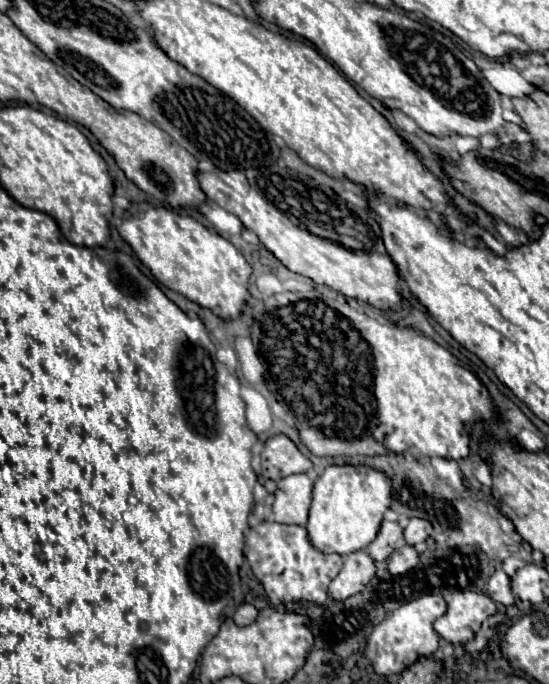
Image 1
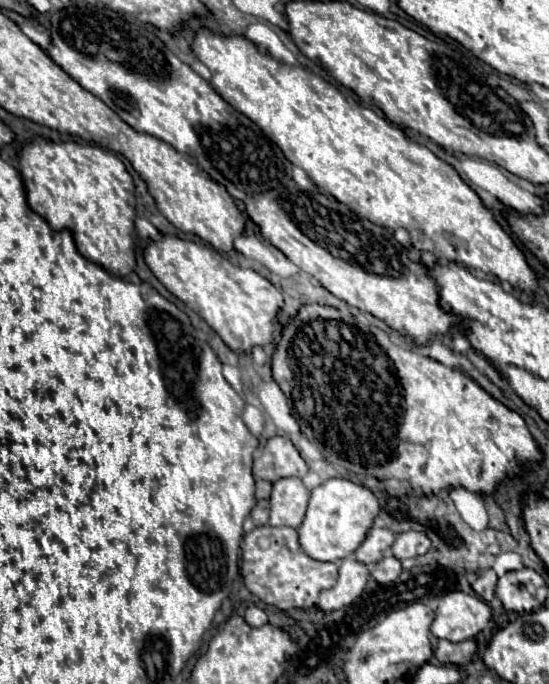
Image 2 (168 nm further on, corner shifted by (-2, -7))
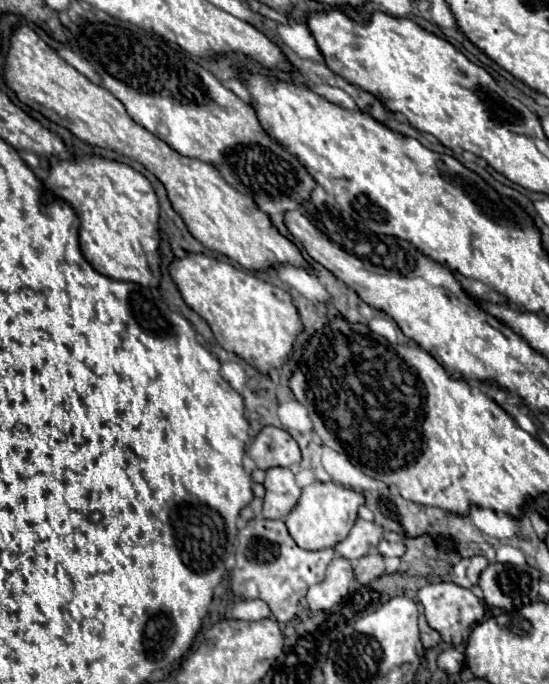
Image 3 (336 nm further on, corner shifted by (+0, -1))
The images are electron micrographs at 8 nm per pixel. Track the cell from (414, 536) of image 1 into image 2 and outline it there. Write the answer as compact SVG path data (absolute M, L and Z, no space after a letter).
M406 531L396 535L396 541L392 543L392 555L398 559L406 559L406 557L418 557L424 555L430 549L430 539L426 537L426 533L418 533L418 531Z

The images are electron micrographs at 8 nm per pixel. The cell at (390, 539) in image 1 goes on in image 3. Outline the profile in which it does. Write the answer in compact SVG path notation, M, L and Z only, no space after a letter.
M358 519L356 525L352 527L350 535L342 543L338 543L336 549L348 561L358 561L360 557L376 551L376 545L380 543L382 535L384 535L384 529L380 525Z

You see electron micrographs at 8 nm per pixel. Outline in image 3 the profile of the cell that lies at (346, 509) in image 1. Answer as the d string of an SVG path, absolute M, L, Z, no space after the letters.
M312 483L302 489L298 505L288 513L286 527L298 547L308 551L320 551L326 547L336 547L352 531L358 519L358 509L364 505L364 495L360 491L336 485L336 483Z

